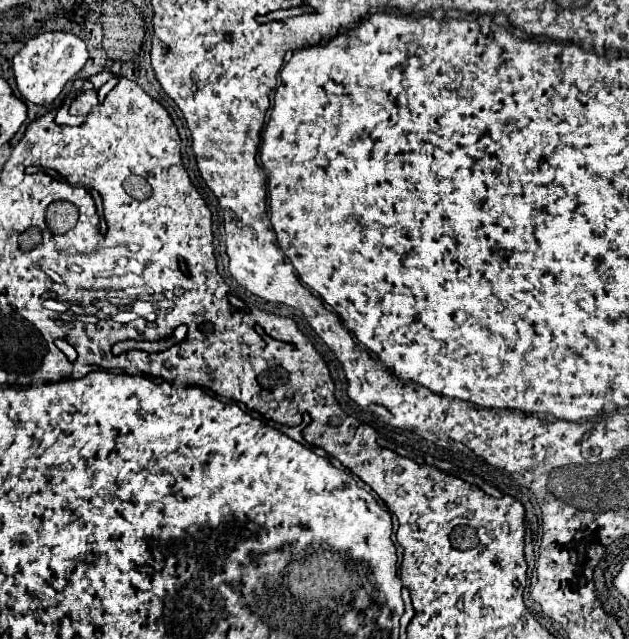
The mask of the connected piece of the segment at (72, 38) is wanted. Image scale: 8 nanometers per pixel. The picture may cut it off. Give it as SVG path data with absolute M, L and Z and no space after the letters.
M45 32L31 38L13 58L15 82L21 96L35 104L51 104L63 86L85 66L89 54L85 42L69 32Z

